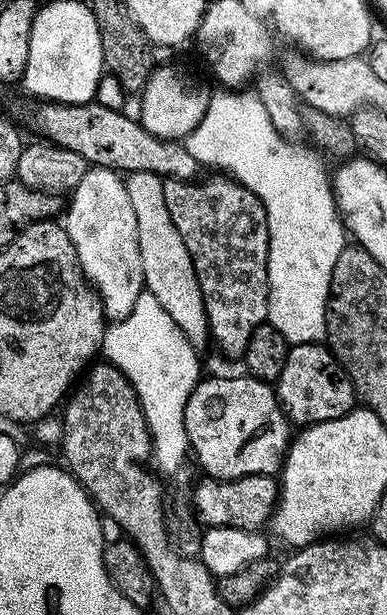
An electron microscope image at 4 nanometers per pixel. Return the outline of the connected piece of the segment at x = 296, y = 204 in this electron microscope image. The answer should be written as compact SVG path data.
M218 90L207 102L207 110L200 123L184 139L188 154L196 158L199 165L215 164L215 169L229 174L252 194L262 199L266 211L266 225L276 237L276 247L268 250L268 323L280 334L284 334L286 343L316 344L326 339L326 303L330 297L332 266L340 258L340 250L347 243L344 221L334 202L334 190L328 183L328 168L322 165L323 157L313 147L301 148L301 143L287 140L272 126L264 102L250 90Z

